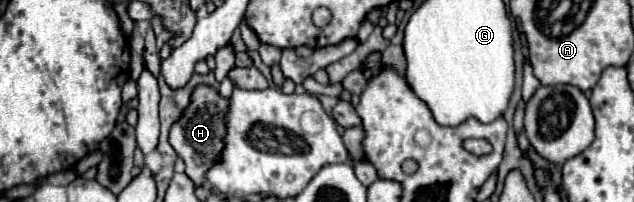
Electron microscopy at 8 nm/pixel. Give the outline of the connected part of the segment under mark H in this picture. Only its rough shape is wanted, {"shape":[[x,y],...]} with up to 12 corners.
{"shape":[[197,86],[171,126],[169,142],[185,174],[205,172],[223,148],[227,100]]}

